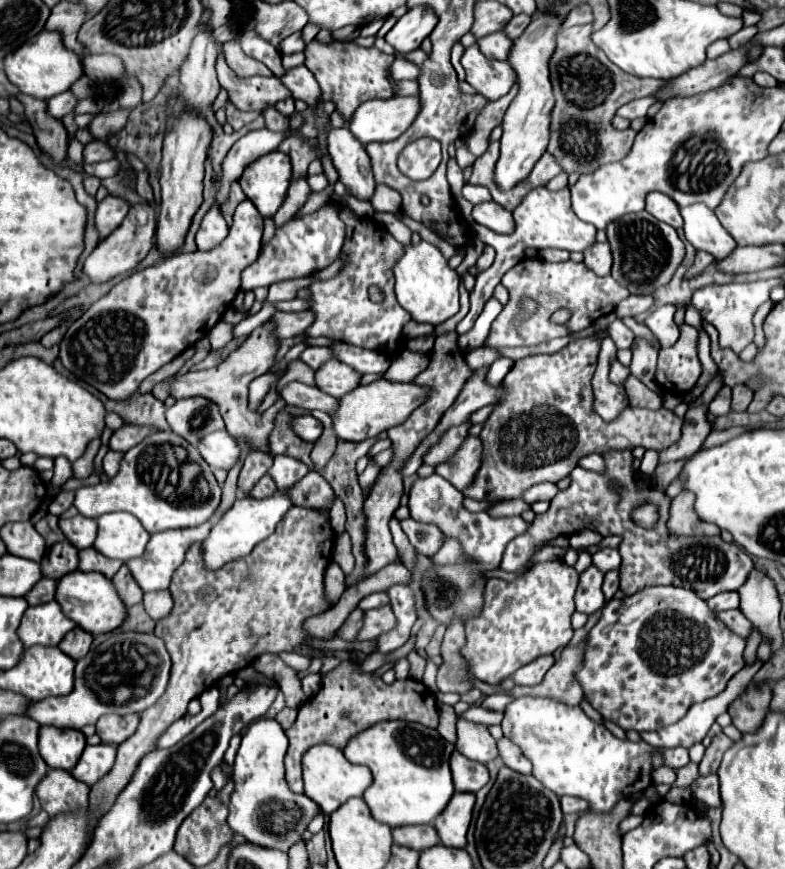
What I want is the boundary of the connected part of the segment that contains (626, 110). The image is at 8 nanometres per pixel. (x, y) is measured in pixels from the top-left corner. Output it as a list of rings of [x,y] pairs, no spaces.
[[[654,97],[634,99],[634,101],[626,103],[626,105],[622,105],[622,109],[618,109],[618,111],[616,111],[616,115],[620,115],[620,117],[624,117],[624,119],[634,121],[634,119],[638,119],[638,117],[644,117],[644,115],[646,115],[646,111],[648,111],[648,107],[650,107],[652,103],[654,103]]]

